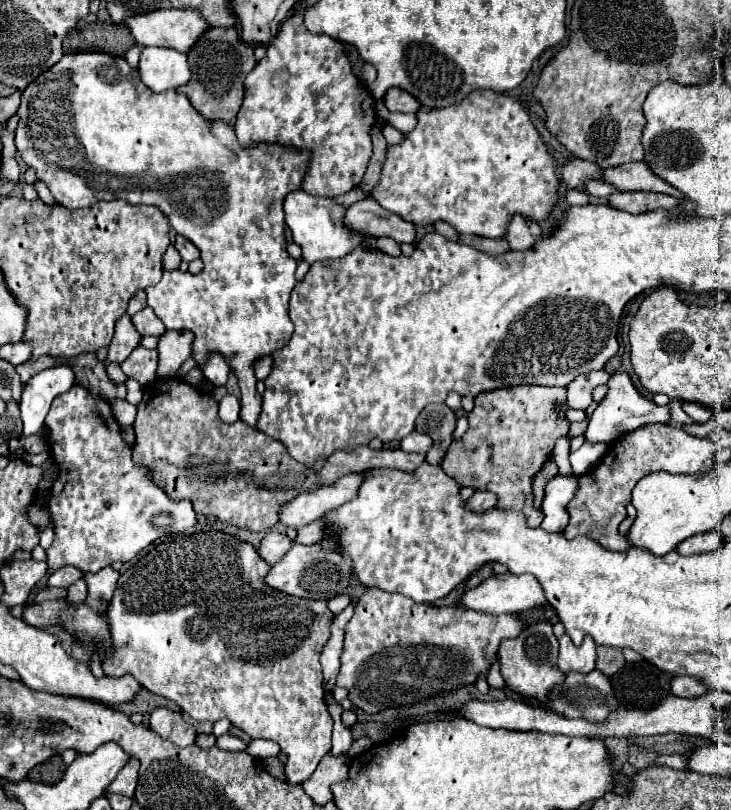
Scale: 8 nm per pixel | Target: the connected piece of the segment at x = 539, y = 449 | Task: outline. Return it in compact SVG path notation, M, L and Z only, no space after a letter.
M513 386L513 388L499 388L487 394L479 394L475 398L475 408L467 414L469 428L463 438L455 440L443 462L441 468L457 480L461 486L473 486L475 490L491 490L499 496L499 508L519 508L527 516L527 524L541 526L543 514L533 506L533 478L543 468L543 464L551 458L555 442L569 432L569 422L563 420L557 412L557 404L565 402L565 388L551 388L551 386Z

